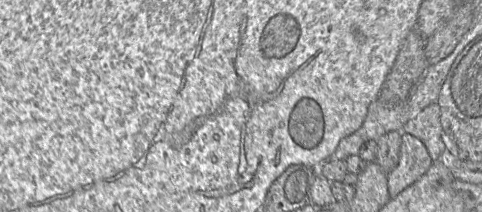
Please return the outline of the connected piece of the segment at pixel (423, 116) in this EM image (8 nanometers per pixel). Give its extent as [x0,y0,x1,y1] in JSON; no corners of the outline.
[402,103,447,161]

